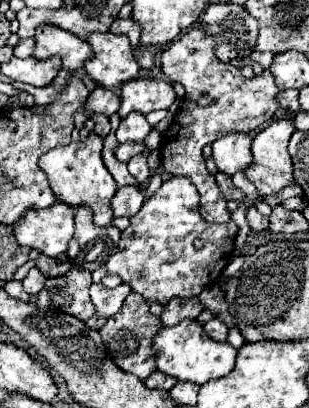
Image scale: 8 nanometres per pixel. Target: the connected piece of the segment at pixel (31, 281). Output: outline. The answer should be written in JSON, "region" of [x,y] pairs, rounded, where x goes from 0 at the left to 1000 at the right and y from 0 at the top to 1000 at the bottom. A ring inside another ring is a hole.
{"region":[[[100,657],[94,672],[87,672],[81,686],[74,686],[74,706],[81,706],[81,716],[100,721],[100,725],[113,725],[113,721],[139,706],[139,696],[146,696],[146,676],[139,676],[120,657]]]}

